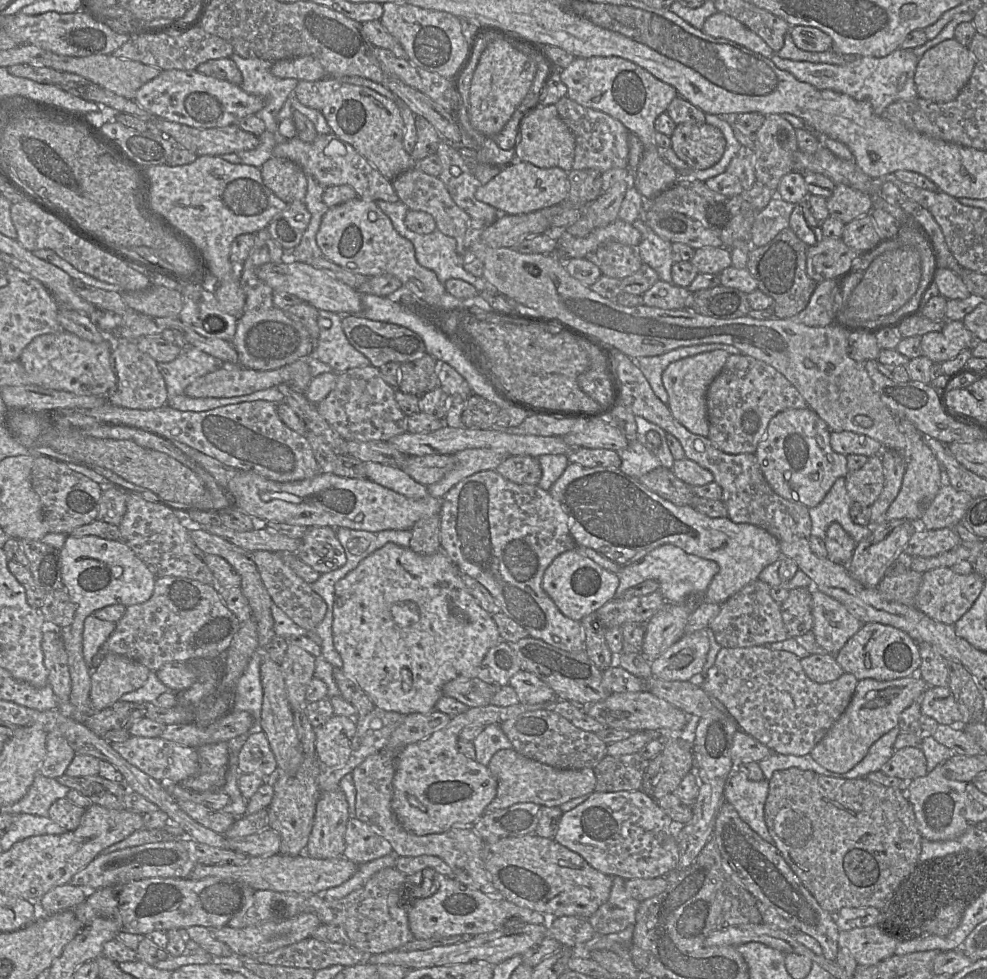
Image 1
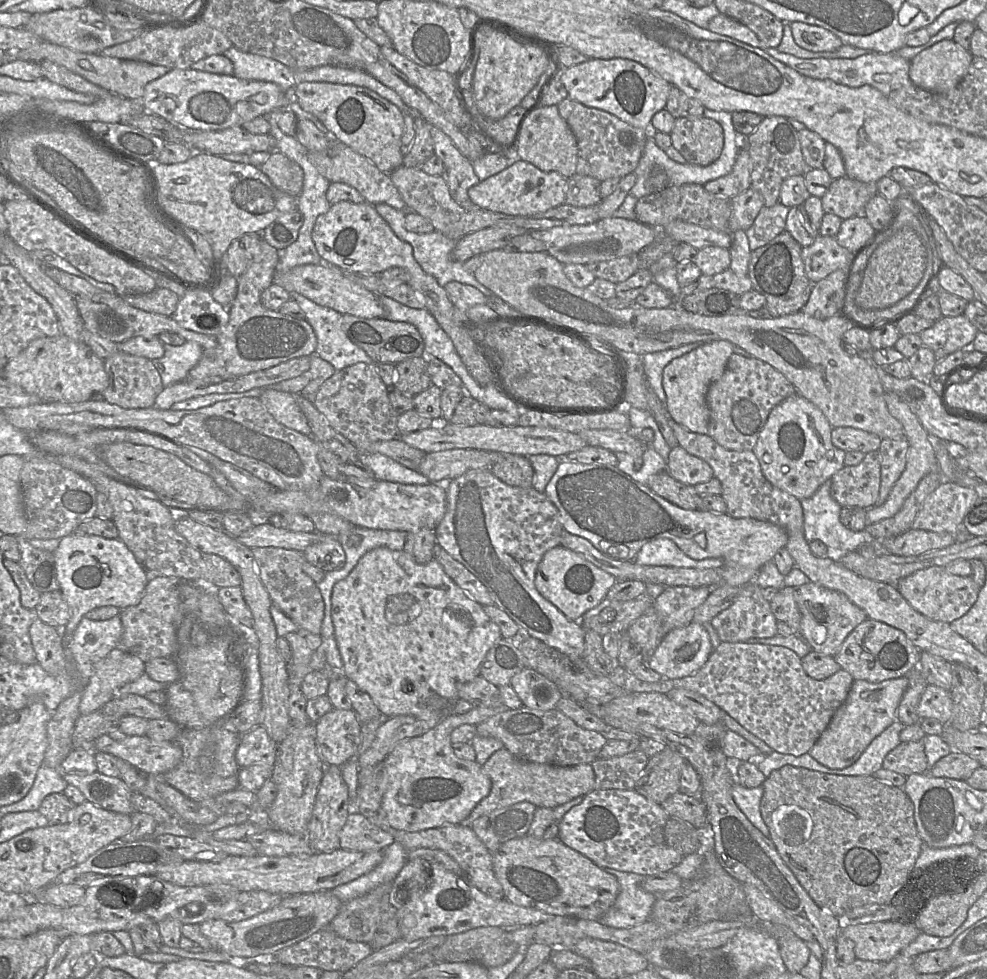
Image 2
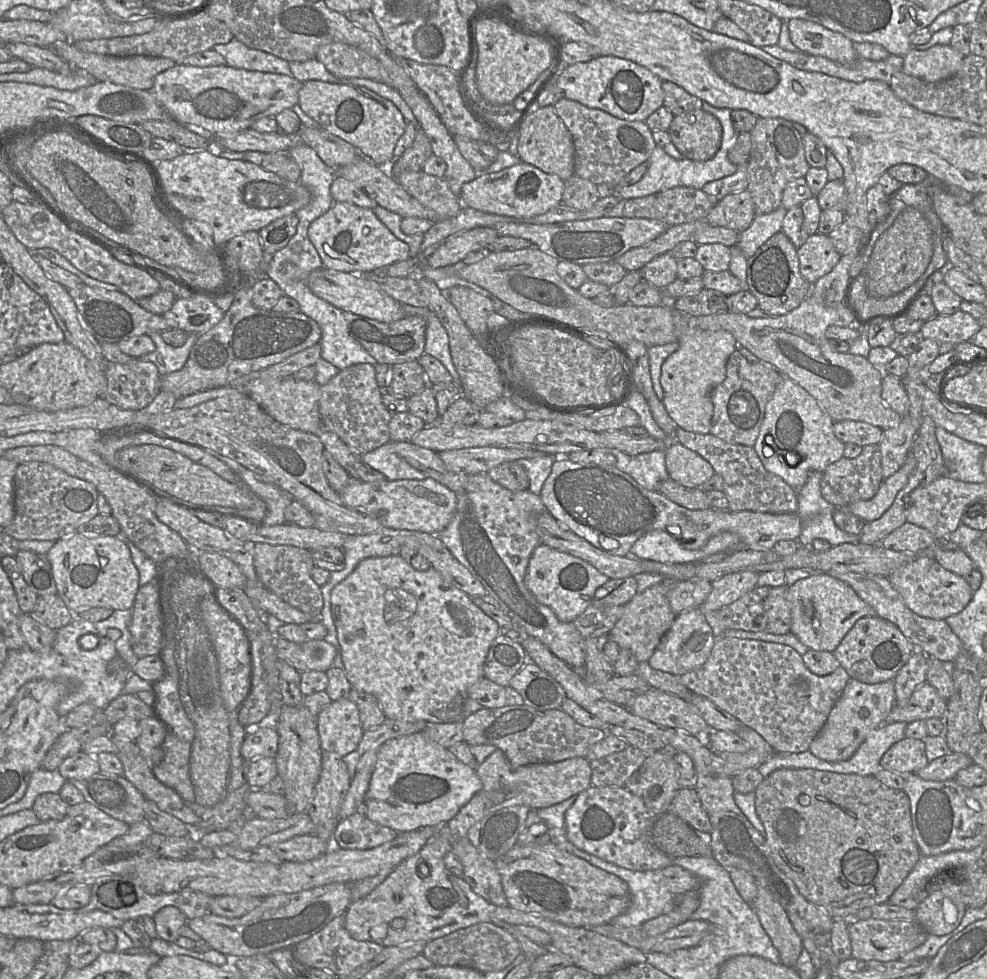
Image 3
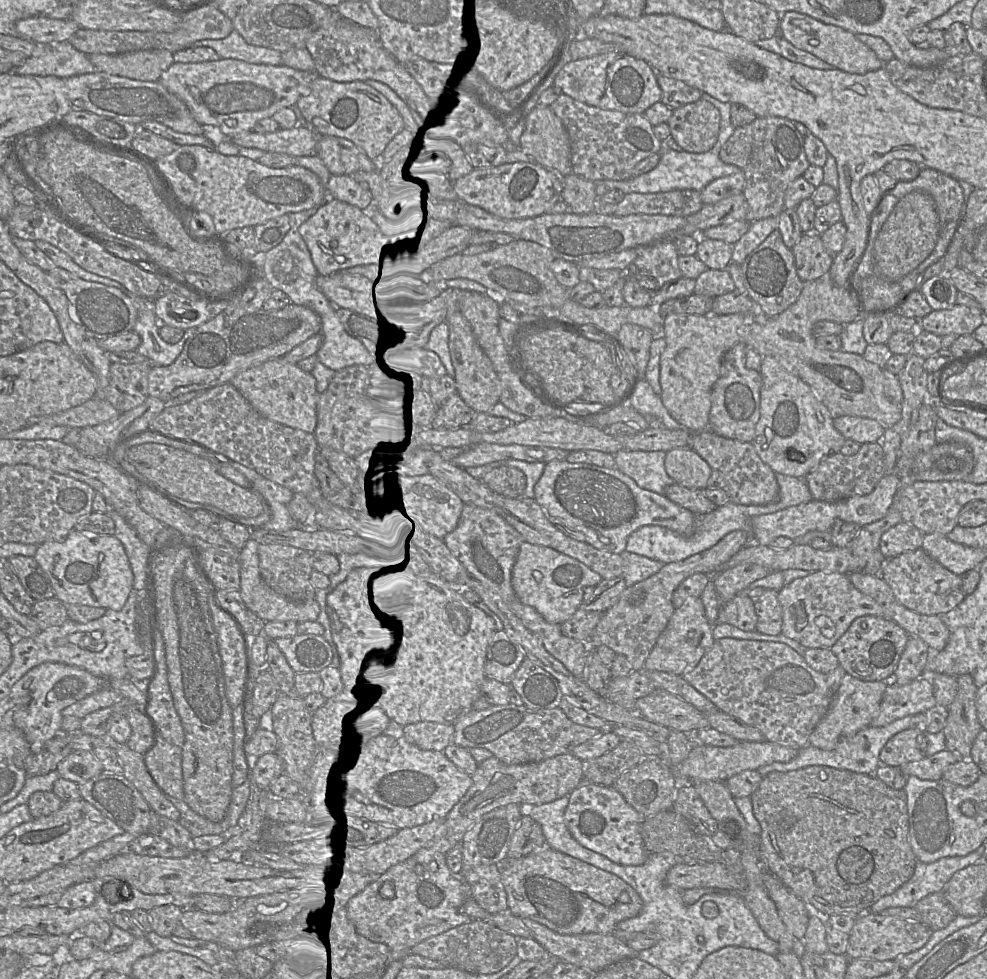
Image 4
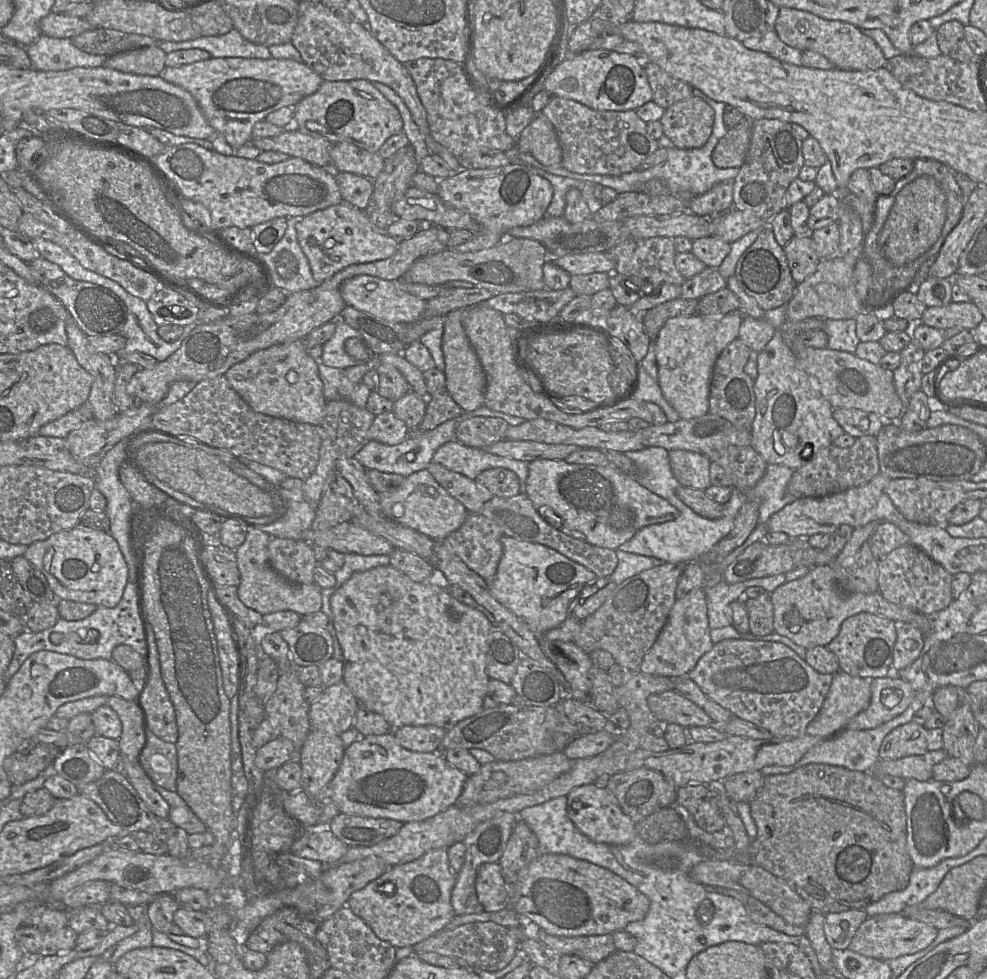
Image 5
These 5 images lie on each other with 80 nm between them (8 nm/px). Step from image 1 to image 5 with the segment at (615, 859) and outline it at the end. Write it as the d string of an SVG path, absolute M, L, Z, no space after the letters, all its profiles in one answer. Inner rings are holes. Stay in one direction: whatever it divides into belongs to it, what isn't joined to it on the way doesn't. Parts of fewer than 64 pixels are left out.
M604 782L578 786L569 792L567 798L568 817L577 829L593 842L626 845L634 839L636 835L636 824L622 811L615 796L605 788Z

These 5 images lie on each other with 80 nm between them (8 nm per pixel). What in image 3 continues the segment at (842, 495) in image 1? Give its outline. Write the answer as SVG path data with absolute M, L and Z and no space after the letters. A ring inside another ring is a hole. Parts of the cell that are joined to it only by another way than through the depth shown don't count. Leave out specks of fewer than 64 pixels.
M813 471L803 487L797 491L797 515L801 522L799 546L810 547L814 539L827 540L832 547L844 543L859 543L859 535L849 534L834 522L834 505L821 494L823 473Z

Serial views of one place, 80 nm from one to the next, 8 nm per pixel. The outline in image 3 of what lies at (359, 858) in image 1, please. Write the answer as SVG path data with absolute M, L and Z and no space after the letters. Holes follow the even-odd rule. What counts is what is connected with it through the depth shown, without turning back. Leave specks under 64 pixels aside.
M356 811L338 822L333 833L332 847L371 849L391 841L397 833L389 827L372 822L362 812Z

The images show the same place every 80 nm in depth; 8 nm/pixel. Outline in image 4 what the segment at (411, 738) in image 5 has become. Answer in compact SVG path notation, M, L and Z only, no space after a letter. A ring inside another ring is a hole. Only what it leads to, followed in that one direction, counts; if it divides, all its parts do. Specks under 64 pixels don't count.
M418 722L404 726L401 733L409 743L422 750L442 752L452 742L454 724Z

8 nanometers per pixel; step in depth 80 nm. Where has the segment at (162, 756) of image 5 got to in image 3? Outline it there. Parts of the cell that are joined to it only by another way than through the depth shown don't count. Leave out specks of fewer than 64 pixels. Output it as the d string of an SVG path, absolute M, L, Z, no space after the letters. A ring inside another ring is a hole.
M168 732L162 744L164 758L160 764L152 767L156 778L164 785L174 789L185 801L195 802L194 787L190 777L189 760L192 742L182 741L177 736Z

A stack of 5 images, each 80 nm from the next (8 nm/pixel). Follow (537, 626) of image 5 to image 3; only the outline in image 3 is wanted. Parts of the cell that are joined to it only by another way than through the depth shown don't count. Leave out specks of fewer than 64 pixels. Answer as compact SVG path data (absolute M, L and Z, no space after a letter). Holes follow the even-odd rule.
M538 545L528 562L524 584L534 598L549 607L561 622L572 622L593 603L593 596L609 578L588 562L549 546Z

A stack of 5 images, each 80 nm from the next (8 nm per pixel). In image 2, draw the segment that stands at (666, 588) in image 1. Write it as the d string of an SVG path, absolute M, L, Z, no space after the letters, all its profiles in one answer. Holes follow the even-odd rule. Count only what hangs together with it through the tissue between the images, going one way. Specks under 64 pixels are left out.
M658 538L642 546L635 561L638 565L670 566L681 568L721 568L724 565L722 558L707 558L696 560L683 553L670 539Z

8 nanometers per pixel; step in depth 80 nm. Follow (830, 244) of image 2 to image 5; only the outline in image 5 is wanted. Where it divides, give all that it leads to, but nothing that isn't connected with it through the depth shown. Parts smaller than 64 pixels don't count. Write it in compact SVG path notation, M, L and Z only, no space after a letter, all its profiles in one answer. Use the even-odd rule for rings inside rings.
M794 236L783 249L791 275L797 284L803 282L817 270L821 259L816 252L811 236Z

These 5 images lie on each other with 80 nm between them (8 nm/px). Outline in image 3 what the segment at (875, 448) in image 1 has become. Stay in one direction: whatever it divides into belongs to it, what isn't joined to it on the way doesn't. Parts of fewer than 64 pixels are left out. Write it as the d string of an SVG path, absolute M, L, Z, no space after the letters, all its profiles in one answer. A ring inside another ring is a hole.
M855 420L834 422L833 431L835 436L843 443L853 443L861 447L873 444L879 445L884 432L877 426Z

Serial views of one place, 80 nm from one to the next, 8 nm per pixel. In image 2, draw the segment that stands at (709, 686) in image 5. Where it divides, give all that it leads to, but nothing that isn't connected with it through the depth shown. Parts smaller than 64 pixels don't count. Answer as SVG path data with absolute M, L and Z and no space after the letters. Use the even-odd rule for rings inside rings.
M721 642L696 673L683 678L662 678L658 682L646 682L639 680L617 664L607 676L627 693L659 692L667 694L675 688L699 693L763 740L773 751L794 756L800 756L810 751L828 727L836 710L846 700L854 681L851 674L842 668L824 680L813 679L806 674L801 664L801 658L794 651L782 646L745 642Z

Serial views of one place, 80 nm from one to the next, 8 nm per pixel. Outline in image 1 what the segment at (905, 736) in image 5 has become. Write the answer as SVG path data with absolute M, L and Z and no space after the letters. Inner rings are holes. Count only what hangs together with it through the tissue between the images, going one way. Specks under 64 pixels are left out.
M909 746L896 750L880 771L909 782L928 773L927 761L919 746Z

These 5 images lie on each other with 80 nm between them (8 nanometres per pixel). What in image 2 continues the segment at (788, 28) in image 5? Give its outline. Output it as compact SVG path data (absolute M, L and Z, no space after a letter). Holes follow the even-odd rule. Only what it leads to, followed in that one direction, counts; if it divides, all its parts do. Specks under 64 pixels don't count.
M791 22L791 32L795 43L812 52L835 51L843 43L841 39L829 30L804 22Z

